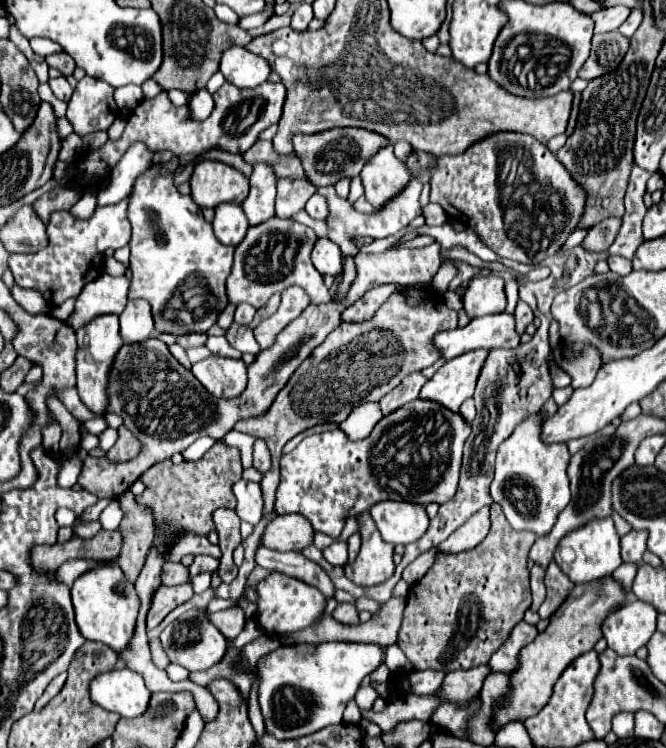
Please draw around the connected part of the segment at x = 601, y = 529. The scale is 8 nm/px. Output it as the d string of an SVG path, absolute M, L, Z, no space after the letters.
M612 518L592 520L592 522L586 524L586 528L582 526L580 530L574 530L566 538L562 538L562 542L560 542L558 550L556 550L556 558L554 560L560 566L560 570L574 584L592 582L592 580L598 580L598 578L604 578L604 576L612 574L622 564L620 536L616 534L616 528L614 528Z

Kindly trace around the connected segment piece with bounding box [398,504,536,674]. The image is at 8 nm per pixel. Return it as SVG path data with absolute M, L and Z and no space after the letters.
M492 504L490 512L492 528L478 546L458 554L438 552L434 564L428 568L424 578L412 584L408 592L402 628L398 634L398 646L416 670L442 670L448 674L452 670L466 670L488 664L490 656L502 646L510 630L522 620L524 612L532 604L528 582L528 550L534 544L536 536L532 532L516 532L514 528L510 528L498 504Z

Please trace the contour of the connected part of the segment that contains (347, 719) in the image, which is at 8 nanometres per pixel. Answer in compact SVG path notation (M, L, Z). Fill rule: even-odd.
M354 699L348 702L344 713L343 713L343 722L347 724L356 724L361 719L361 713L358 710L357 704Z

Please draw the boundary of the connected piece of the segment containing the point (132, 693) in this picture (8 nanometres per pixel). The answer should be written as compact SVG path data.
M116 668L94 676L88 684L90 698L104 710L118 712L124 718L136 718L144 714L150 690L138 672L130 668Z

